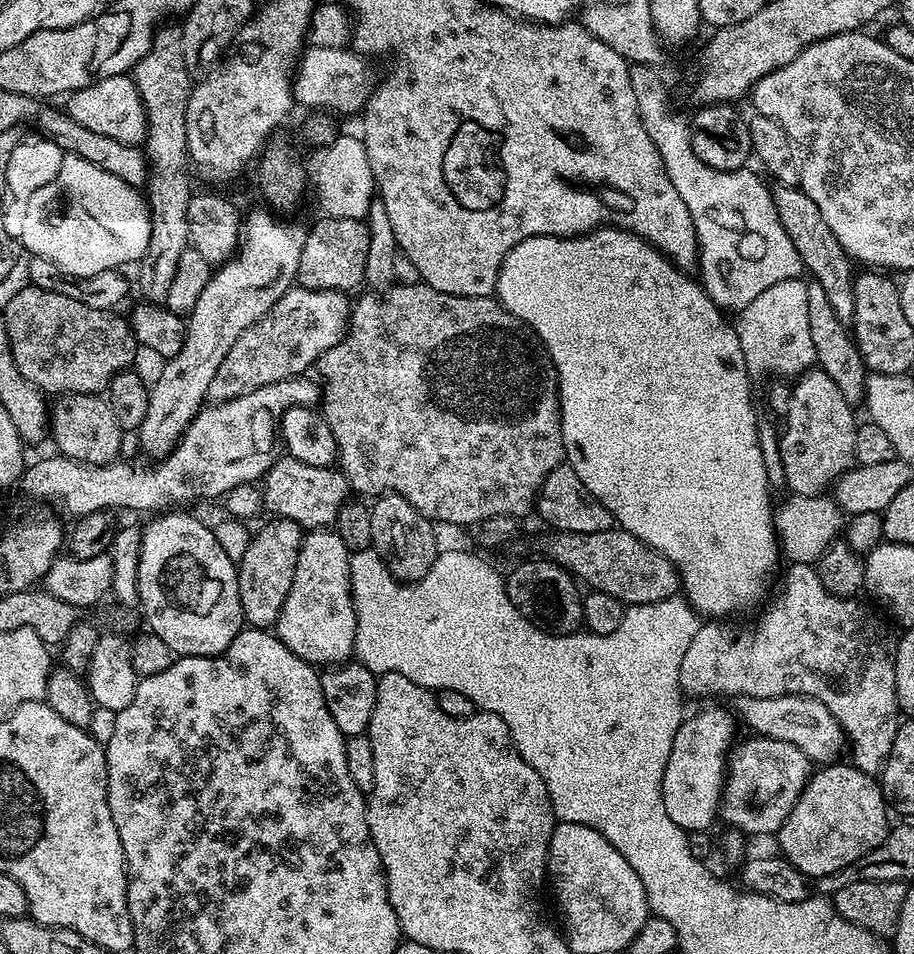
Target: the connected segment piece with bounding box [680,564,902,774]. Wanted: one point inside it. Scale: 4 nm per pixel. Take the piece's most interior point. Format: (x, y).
(808, 642)

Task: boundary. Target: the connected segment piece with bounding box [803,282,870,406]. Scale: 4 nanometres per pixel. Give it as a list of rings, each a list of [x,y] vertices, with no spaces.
[[[814,282],[808,284],[808,297],[804,303],[803,317],[808,321],[806,340],[811,351],[812,348],[816,351],[816,360],[820,363],[817,364],[819,371],[830,374],[830,378],[834,378],[834,386],[838,386],[842,398],[848,404],[859,405],[864,399],[864,388],[868,384],[870,373],[864,366],[860,349],[856,347],[856,341],[850,335],[849,329],[842,322],[838,322],[838,314],[834,314],[822,286]]]

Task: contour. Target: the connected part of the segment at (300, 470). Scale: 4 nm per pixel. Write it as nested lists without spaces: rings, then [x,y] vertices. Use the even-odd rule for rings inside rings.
[[[284,454],[272,465],[272,469],[262,478],[263,507],[272,511],[273,517],[281,520],[293,520],[304,530],[324,530],[335,525],[339,511],[350,500],[348,480],[343,472],[335,467],[306,466],[306,462],[298,462],[298,458]]]

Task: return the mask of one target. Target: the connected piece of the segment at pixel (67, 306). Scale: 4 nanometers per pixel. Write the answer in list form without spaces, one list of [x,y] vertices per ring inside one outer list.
[[[28,286],[32,288],[20,288],[8,300],[8,305],[5,306],[2,312],[2,319],[6,322],[6,334],[10,338],[10,350],[14,354],[14,362],[18,366],[18,370],[22,374],[22,378],[26,378],[40,389],[45,394],[51,394],[53,397],[59,398],[67,393],[73,392],[74,394],[100,394],[105,391],[110,382],[110,378],[114,378],[114,374],[131,369],[132,364],[136,360],[136,352],[138,353],[138,345],[136,343],[136,336],[133,334],[129,321],[124,320],[112,310],[94,310],[90,306],[86,306],[86,302],[78,302],[78,298],[70,298],[64,290],[55,292],[52,288],[36,288],[40,286]]]

